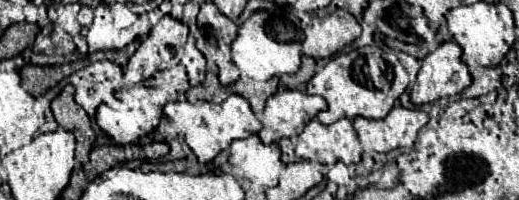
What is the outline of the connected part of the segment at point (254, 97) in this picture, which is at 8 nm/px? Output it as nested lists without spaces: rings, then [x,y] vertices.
[[[241,77],[239,81],[233,83],[231,91],[243,95],[249,101],[251,109],[255,113],[261,113],[267,97],[275,91],[275,85],[277,85],[275,79],[273,81],[255,81],[255,79],[249,79],[249,77]]]

